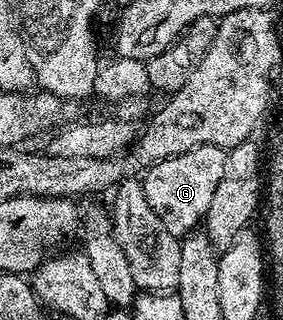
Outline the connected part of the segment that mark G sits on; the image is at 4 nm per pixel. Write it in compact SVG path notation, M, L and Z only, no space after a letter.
M214 146L192 148L182 155L160 160L141 175L144 196L148 204L152 204L152 212L160 216L160 224L172 232L178 239L186 237L188 232L199 229L205 219L208 208L212 204L212 195L220 180L224 180L226 150Z

